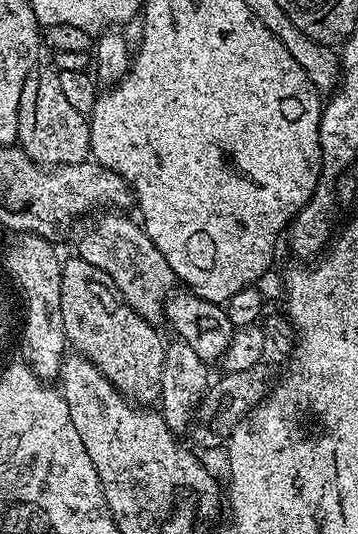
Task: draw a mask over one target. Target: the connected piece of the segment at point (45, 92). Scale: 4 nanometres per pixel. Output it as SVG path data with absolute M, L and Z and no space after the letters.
M42 64L28 71L20 91L17 144L37 165L75 165L91 156L90 123L87 114L75 111L60 92L58 69Z

